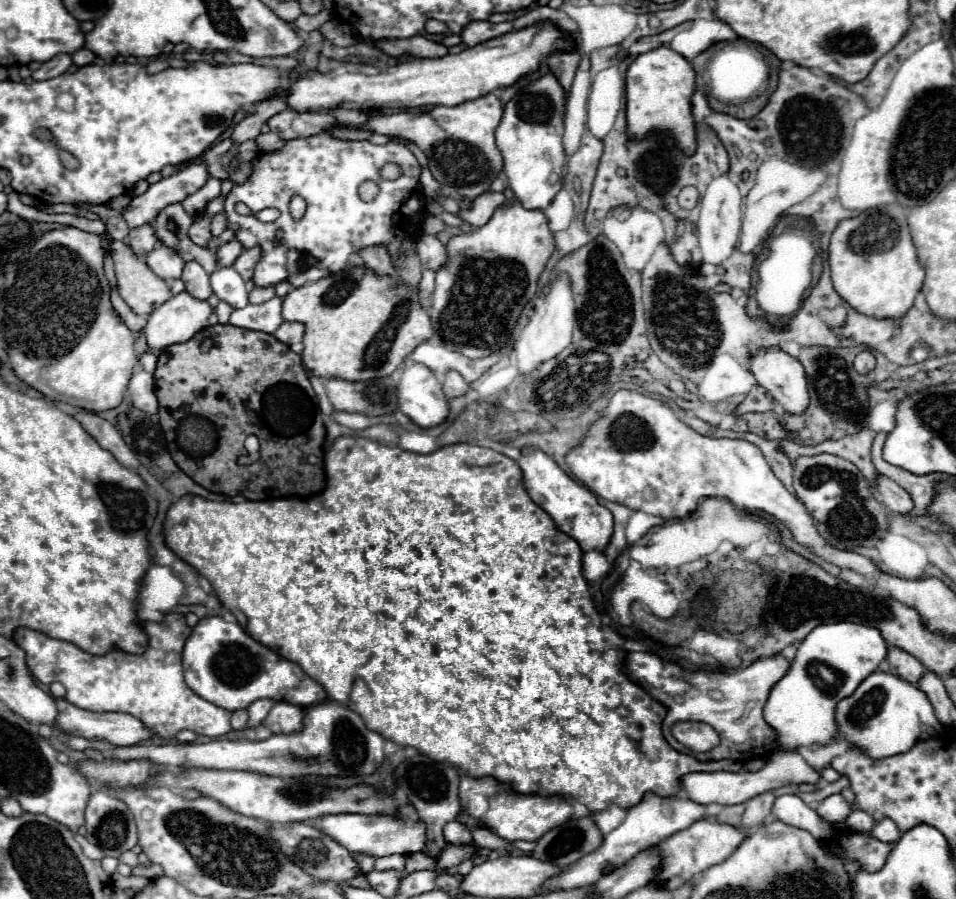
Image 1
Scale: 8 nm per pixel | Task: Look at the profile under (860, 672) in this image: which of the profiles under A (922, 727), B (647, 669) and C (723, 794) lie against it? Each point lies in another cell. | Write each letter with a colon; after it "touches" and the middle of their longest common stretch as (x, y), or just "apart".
A: touches (848, 696)
B: touches (777, 682)
C: touches (787, 750)

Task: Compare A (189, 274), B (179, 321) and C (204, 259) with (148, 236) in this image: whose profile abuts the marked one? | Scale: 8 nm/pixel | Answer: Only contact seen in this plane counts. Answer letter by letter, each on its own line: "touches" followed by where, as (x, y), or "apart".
A: apart
B: apart
C: touches (155, 234)

